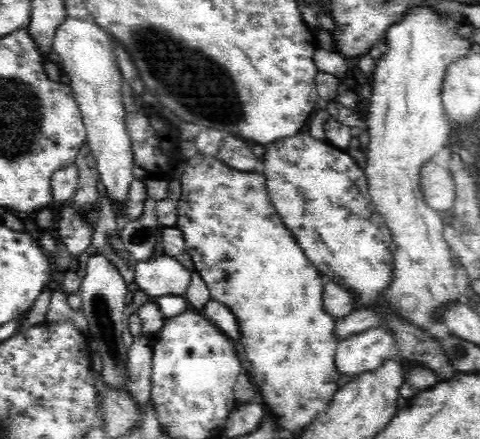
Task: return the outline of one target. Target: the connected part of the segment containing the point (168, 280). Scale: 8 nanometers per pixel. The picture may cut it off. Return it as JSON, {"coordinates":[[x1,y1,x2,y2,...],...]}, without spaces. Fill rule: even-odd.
{"coordinates":[[163,255,146,261,136,260,133,283,149,297,184,296,192,283,192,275,195,273,176,258]]}

